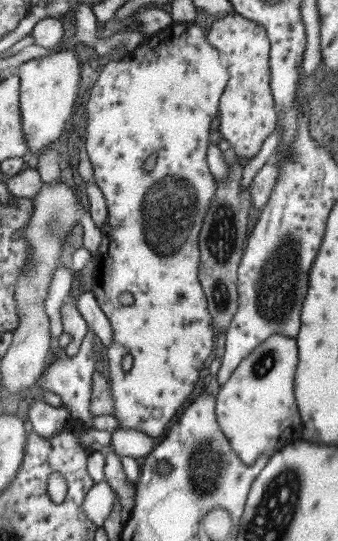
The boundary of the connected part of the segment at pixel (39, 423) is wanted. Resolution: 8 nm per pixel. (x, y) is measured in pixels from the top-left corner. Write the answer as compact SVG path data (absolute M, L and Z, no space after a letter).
M36 397L28 405L28 420L32 423L33 432L42 438L52 438L60 434L69 422L70 414L63 407L54 407L44 398Z

